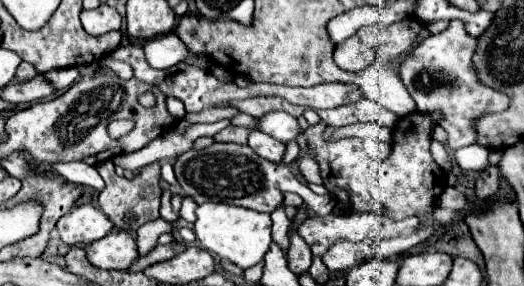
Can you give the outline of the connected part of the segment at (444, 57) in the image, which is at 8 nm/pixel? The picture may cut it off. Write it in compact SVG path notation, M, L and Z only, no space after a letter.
M451 20L449 28L441 34L425 38L411 56L401 64L401 80L413 96L417 110L425 114L439 112L441 118L437 124L447 132L447 148L459 150L473 144L473 120L485 112L503 110L503 94L485 86L475 68L473 54L477 50L479 36L471 36L465 30L465 22Z

